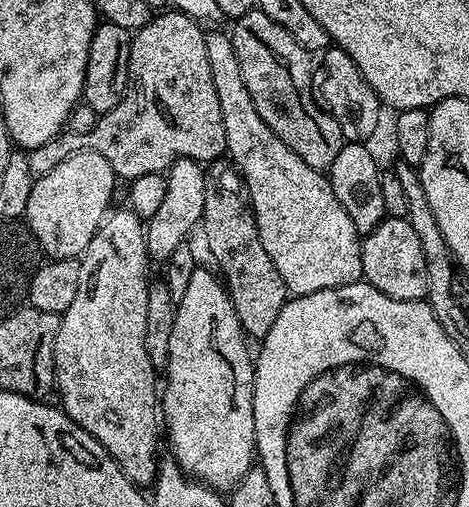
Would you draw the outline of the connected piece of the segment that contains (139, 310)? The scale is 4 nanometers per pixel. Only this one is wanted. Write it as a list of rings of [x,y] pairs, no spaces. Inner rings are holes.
[[[112,210],[84,249],[79,264],[79,284],[73,305],[63,312],[55,338],[55,387],[61,409],[81,429],[85,429],[117,461],[117,465],[140,489],[154,484],[161,454],[161,415],[157,410],[155,366],[145,353],[145,309],[147,308],[147,232],[144,220],[134,211]]]

